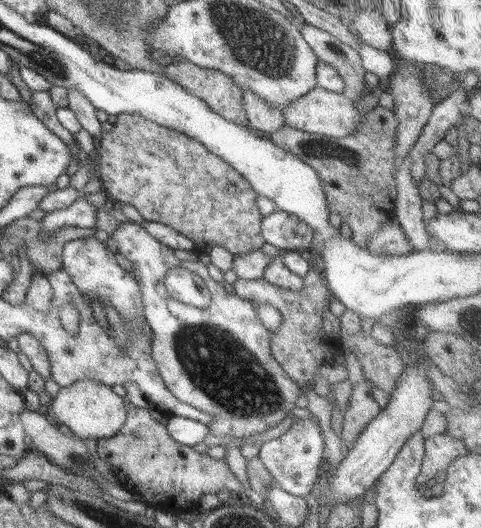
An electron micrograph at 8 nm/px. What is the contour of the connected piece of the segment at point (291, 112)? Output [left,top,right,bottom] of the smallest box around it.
[282,87,363,139]

